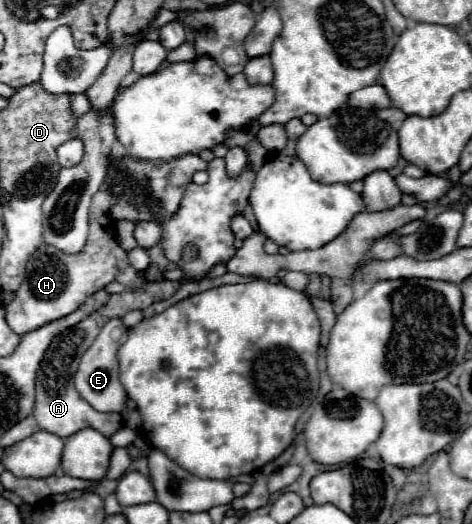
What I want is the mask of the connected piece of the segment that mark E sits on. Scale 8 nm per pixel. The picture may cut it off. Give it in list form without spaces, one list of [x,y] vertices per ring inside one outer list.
[[[111,318],[99,332],[99,336],[95,338],[95,342],[89,346],[89,350],[81,356],[77,374],[75,374],[75,388],[81,394],[81,398],[85,398],[95,410],[99,412],[121,412],[123,418],[127,420],[127,426],[137,430],[141,426],[141,418],[137,414],[137,410],[129,412],[125,408],[125,400],[127,400],[127,392],[123,390],[121,382],[119,382],[119,364],[117,364],[117,348],[125,342],[127,338],[127,328],[123,326],[123,322],[119,318]]]

